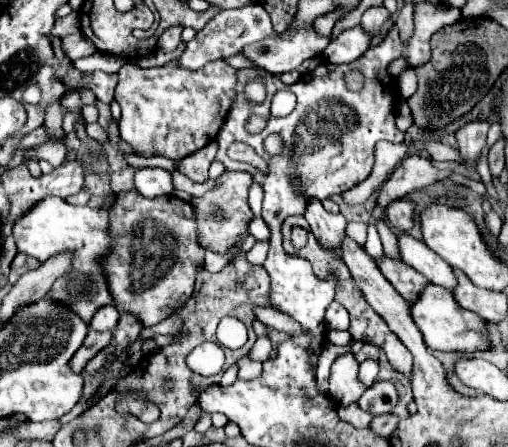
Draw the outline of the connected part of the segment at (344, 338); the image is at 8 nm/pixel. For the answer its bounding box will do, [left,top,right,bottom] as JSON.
[328,331,352,347]

